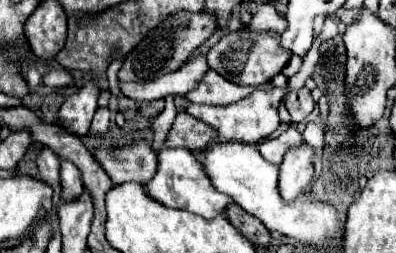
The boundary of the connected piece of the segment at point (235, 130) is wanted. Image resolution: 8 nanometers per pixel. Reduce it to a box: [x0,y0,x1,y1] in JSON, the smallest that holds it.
[186,84,289,142]

